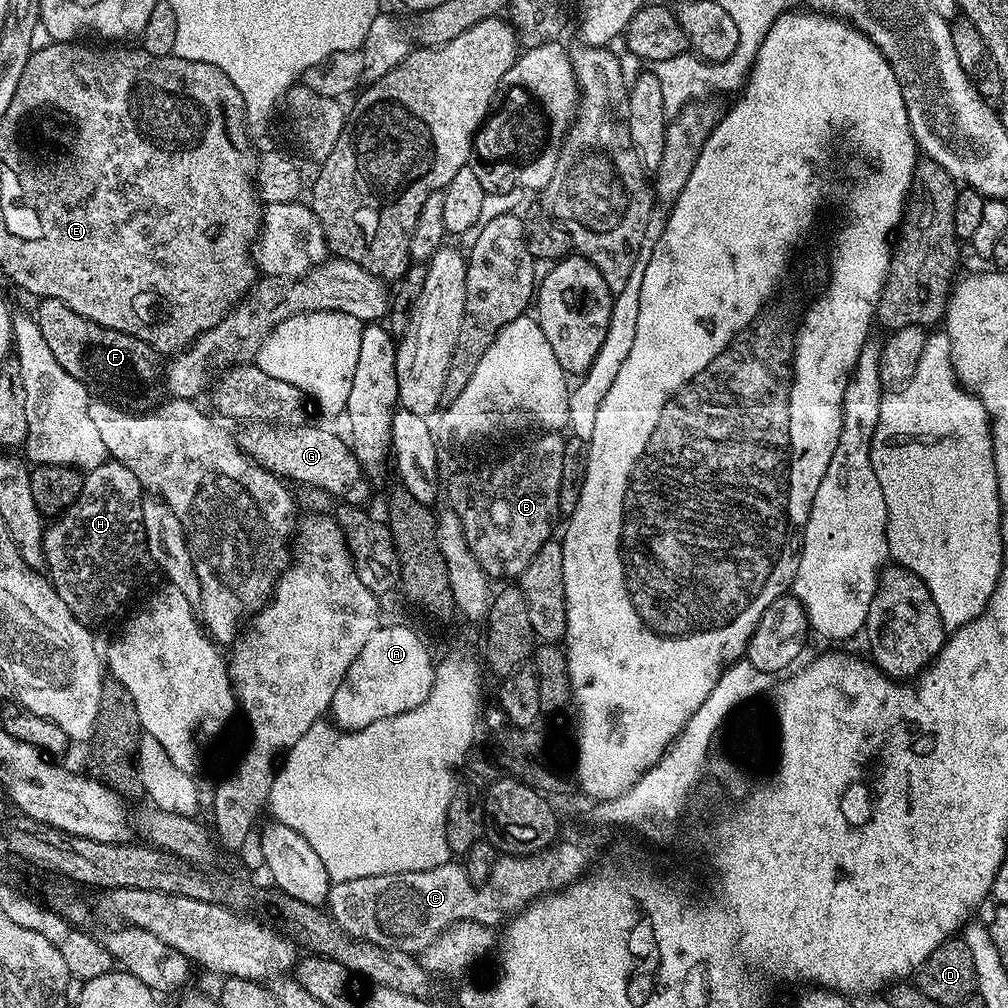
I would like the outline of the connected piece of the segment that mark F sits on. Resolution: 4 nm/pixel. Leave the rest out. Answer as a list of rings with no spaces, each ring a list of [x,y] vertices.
[[[43,298],[37,304],[40,305],[34,308],[34,315],[38,330],[42,330],[42,338],[46,338],[50,354],[58,358],[58,364],[68,374],[89,386],[105,384],[112,392],[124,392],[118,397],[124,406],[152,406],[161,399],[158,364],[156,368],[158,353],[149,344],[130,334],[122,334],[122,330],[110,330],[106,326],[98,326],[98,322],[90,322],[90,318],[76,314],[66,306],[66,302],[58,302],[58,298]]]

